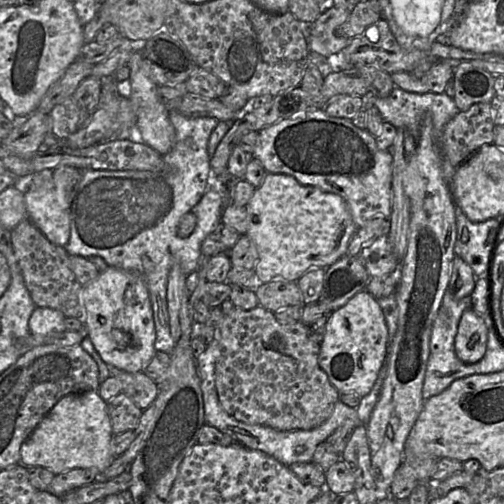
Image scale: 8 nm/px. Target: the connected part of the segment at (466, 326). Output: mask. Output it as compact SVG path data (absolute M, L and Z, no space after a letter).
M473 308L462 314L455 337L455 353L464 363L479 362L485 355L488 341L488 329Z

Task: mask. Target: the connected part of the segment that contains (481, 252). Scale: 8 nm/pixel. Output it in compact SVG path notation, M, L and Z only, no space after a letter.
M452 198L452 202L457 227L455 254L472 268L476 277L483 277L488 253L495 235L497 218L484 222L472 222L464 214L457 200Z

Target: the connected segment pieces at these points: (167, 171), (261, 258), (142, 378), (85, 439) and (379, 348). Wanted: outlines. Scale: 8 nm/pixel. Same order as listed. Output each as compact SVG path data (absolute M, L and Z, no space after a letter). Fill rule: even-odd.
M174 110L169 111L169 120L175 129L175 143L172 149L163 155L164 167L161 171L86 169L82 172L71 204L70 237L64 246L69 255L86 258L100 256L108 266L134 272L143 279L153 309L156 330L154 347L157 351L167 354L170 354L174 347L167 307L167 279L171 265L177 262L185 275L197 270L203 240L223 226L220 194L215 189L207 189L207 178L211 171L207 144L218 120L213 117L186 117ZM190 211L196 216L196 226L188 237L180 238L177 235L179 221Z
M266 173L245 208L248 215L248 228L245 235L254 246L256 252L254 272L262 283L276 279L297 282L312 268L331 266L346 255L348 244L358 228L347 203L341 196L311 185L302 185L293 176L287 174Z
M110 368L110 374L122 384L125 393L140 409L147 409L158 394L158 385L143 371L130 373L117 368Z
M98 391L63 396L44 416L20 449L20 464L40 466L59 475L75 468L95 468L101 474L114 460L107 402Z
M366 290L328 316L319 365L340 394L366 396L373 388L387 350L388 329L377 299Z

